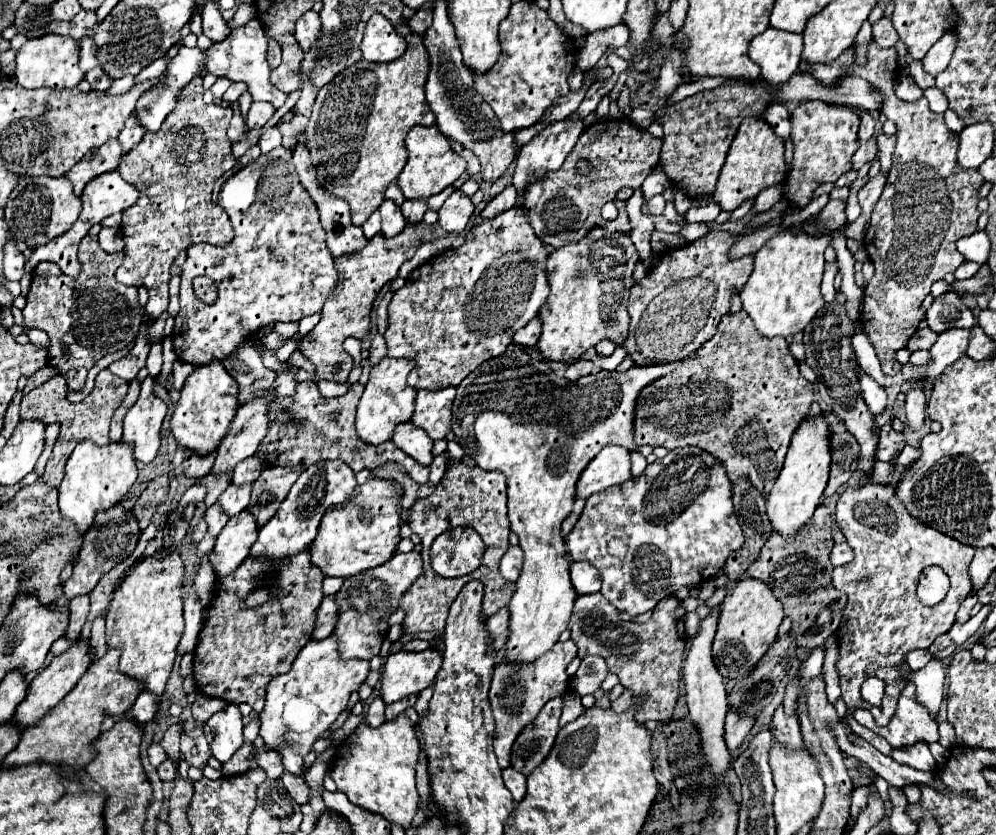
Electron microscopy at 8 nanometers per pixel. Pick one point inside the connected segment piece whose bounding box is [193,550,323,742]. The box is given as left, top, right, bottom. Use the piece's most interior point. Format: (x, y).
(239, 651)

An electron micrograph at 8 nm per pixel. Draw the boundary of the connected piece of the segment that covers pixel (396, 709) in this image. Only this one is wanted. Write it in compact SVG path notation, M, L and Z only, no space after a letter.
M409 696L409 698L405 698L405 700L397 700L397 702L389 704L389 706L385 708L385 720L393 720L395 716L399 716L405 708L409 708L409 706L413 706L413 704L415 704L415 696Z

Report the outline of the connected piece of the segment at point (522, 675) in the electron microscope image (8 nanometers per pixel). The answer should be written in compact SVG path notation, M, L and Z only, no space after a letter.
M573 640L557 642L553 650L543 654L539 660L525 664L525 666L513 666L505 662L497 662L493 672L493 682L489 690L491 710L495 718L495 736L493 736L493 748L499 760L501 768L509 766L509 754L511 746L517 738L517 734L533 722L533 718L539 714L539 710L555 696L561 696L569 688L569 676L567 676L567 664L577 656L577 646Z

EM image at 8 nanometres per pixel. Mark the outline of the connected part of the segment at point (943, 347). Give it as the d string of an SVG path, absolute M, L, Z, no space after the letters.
M945 330L939 334L939 340L931 346L931 360L925 364L923 382L935 382L947 366L951 366L957 358L961 358L967 350L969 330Z

